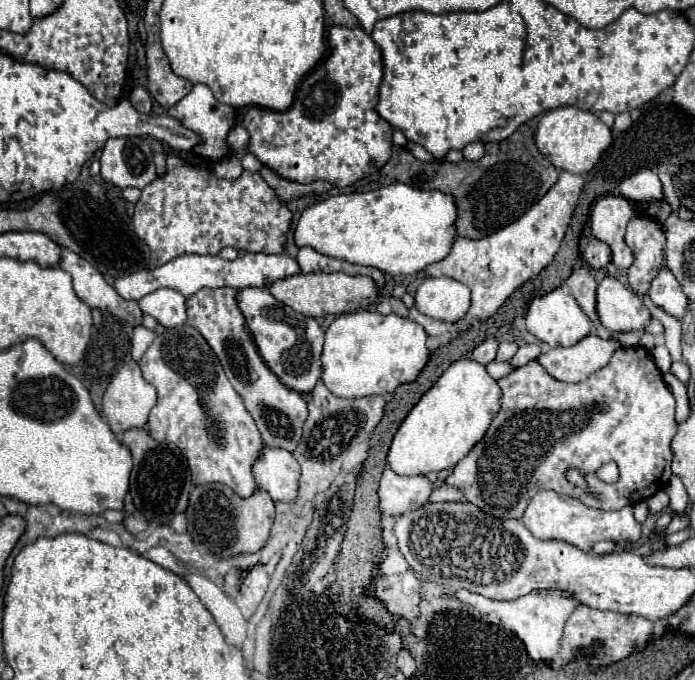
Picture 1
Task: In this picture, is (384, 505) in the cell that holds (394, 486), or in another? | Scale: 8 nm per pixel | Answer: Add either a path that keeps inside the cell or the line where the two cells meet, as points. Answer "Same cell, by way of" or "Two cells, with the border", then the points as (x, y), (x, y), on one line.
Same cell, by way of (392, 496)

